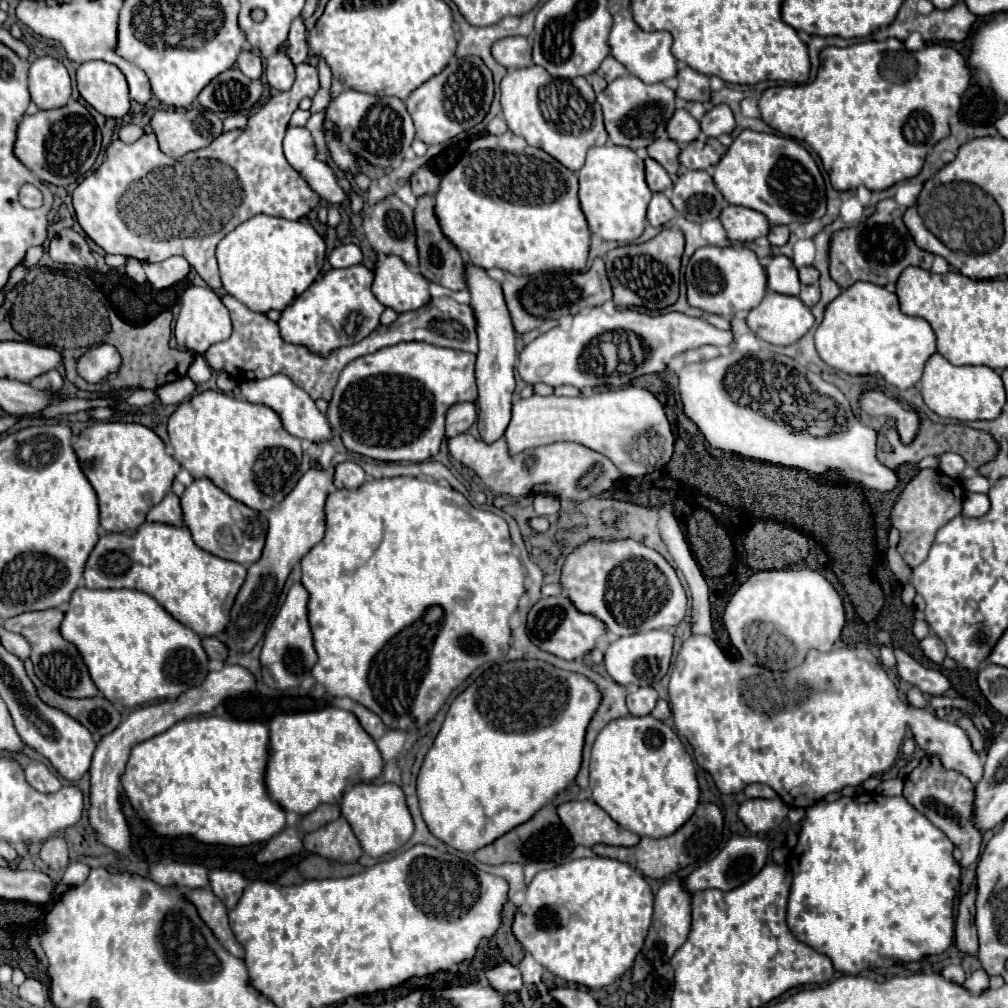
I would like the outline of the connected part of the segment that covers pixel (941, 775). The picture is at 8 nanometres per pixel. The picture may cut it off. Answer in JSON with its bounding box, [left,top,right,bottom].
[903,754,981,868]

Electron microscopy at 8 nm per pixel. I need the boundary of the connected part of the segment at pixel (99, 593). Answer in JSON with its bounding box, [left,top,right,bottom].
[61,588,209,708]

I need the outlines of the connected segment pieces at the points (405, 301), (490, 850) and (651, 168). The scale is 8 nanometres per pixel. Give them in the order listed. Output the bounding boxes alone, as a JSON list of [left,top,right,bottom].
[[373,256,431,312],[475,800,571,864],[645,158,673,192]]

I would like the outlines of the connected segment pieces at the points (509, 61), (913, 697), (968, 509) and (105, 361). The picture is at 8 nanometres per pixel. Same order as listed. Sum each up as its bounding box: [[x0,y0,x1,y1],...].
[[493,36,531,68],[905,688,927,708],[963,494,989,516],[75,344,121,384]]

